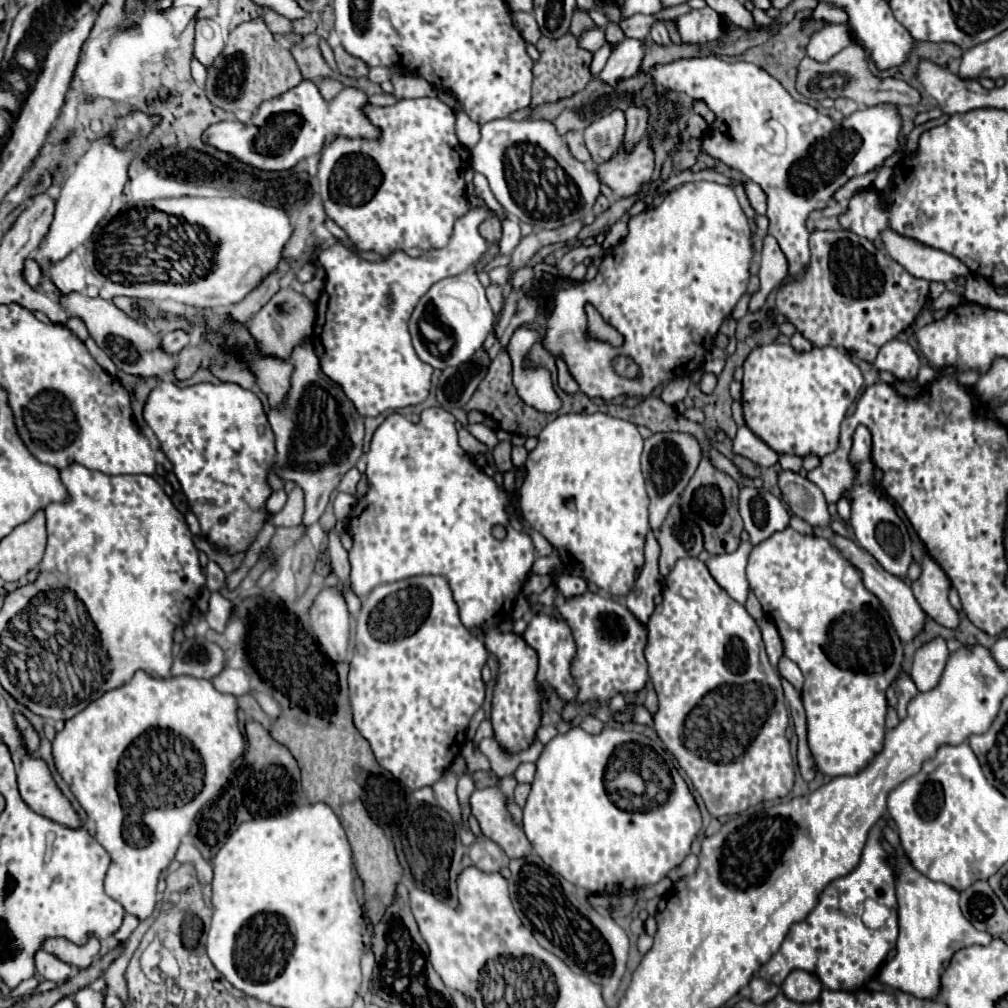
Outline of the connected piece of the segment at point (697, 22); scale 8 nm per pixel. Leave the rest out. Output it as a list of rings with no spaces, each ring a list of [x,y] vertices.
[[[710,7],[694,9],[688,15],[676,17],[676,23],[678,23],[680,37],[686,43],[714,41],[722,33],[722,17]]]

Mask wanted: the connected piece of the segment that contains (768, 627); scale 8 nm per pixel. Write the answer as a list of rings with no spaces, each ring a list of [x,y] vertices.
[[[764,619],[764,621],[760,623],[760,629],[762,629],[762,639],[764,639],[764,643],[766,643],[768,659],[770,659],[770,663],[774,665],[774,669],[778,671],[778,659],[784,655],[782,637],[780,637],[776,625],[774,625],[770,619]]]

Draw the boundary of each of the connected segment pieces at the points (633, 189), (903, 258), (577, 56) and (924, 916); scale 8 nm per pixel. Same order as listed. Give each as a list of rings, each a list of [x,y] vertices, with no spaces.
[[[648,135],[640,139],[630,151],[622,143],[620,151],[606,163],[596,167],[596,177],[606,183],[616,197],[638,195],[650,181],[654,171],[654,151]]]
[[[884,229],[880,233],[880,241],[884,245],[884,251],[894,261],[904,265],[904,269],[908,273],[912,273],[914,277],[946,283],[950,279],[966,277],[970,273],[968,267],[960,259],[952,257],[950,253],[928,247],[928,245],[924,245],[916,239],[904,237],[892,229]]]
[[[572,33],[562,35],[560,39],[548,39],[540,37],[536,43],[540,51],[540,59],[534,61],[534,81],[532,81],[532,107],[538,103],[554,103],[564,97],[572,97],[574,93],[582,91],[588,81],[592,79],[590,73],[590,63],[592,63],[592,53],[582,49],[578,45],[578,39]]]
[[[888,857],[888,861],[898,869],[896,873],[896,897],[898,897],[898,923],[900,935],[896,941],[894,959],[886,961],[876,979],[892,989],[912,993],[914,997],[934,999],[940,989],[940,971],[944,957],[952,957],[958,949],[970,945],[988,945],[992,937],[984,931],[978,931],[958,907],[958,891],[946,883],[936,883],[918,873],[910,859]]]

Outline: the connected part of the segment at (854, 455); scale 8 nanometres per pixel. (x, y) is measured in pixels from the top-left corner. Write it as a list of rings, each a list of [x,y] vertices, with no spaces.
[[[860,425],[854,431],[852,437],[852,449],[850,449],[850,461],[854,467],[854,485],[848,491],[850,497],[850,507],[852,507],[852,517],[850,525],[856,533],[858,545],[864,547],[876,561],[892,575],[896,577],[906,577],[906,571],[912,563],[912,547],[910,547],[910,535],[904,525],[904,521],[898,517],[894,505],[886,495],[882,495],[876,485],[874,485],[874,461],[872,461],[872,435],[870,429]]]

